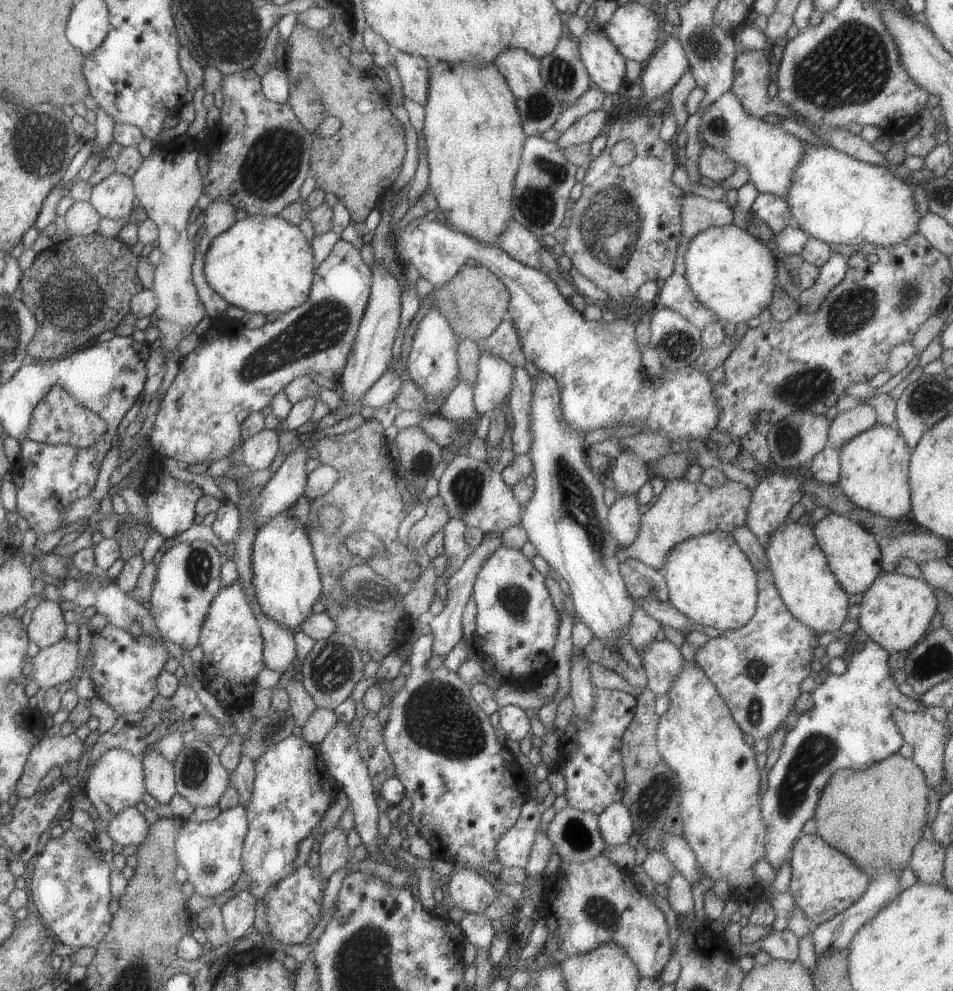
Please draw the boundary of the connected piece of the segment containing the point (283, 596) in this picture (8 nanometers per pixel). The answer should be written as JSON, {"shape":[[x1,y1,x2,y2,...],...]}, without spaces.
{"shape":[[287,512,268,519,256,530,251,549,251,584,260,611,293,634,313,612,311,606,322,589,312,546,304,531,303,519,293,520]]}

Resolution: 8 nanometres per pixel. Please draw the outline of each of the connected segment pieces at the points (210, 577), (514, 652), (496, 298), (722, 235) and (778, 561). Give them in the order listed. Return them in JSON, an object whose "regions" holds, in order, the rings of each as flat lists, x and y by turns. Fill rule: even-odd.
{"regions":[[[205,541,177,543,163,553,156,570,148,609,162,641,169,639,183,651,189,651,198,644,205,613,221,588,219,567,227,559]],[[501,545,494,550,477,571,471,597,476,606,476,627,470,644,480,657,493,662,494,670,507,672,513,683,521,684,528,676,541,672,545,664,552,661,552,650,560,625,558,612,545,586,544,576,533,567,531,560,520,549]],[[461,265,447,282,433,288,433,307,441,313,457,340,467,339,480,344,506,319,509,295,505,285,484,266]],[[733,223,696,234,684,254,684,271,697,300,724,322,747,322,771,302,776,287,776,261,769,246]],[[789,518,784,526,779,525,772,530,764,553,775,588,787,610,816,634,837,634,839,625,846,619,849,596,829,570,823,551,817,546,813,529]]]}

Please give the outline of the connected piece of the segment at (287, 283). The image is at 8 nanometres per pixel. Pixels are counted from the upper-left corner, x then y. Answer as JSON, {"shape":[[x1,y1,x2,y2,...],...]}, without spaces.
{"shape":[[247,215,227,230,212,238,203,257,203,272,213,292,216,292,229,304,245,310,261,314,283,314,300,304,307,298,315,268,313,267,312,248,297,225,289,224,279,215,259,216]]}

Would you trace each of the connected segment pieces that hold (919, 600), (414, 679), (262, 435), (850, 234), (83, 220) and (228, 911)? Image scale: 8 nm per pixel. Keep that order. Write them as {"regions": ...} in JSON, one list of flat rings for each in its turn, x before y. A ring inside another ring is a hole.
{"regions":[[[895,571,879,574,862,594,858,626,889,654,905,652,925,636,928,624,937,612,937,603,932,586,923,579,906,577]],[[417,635,409,644,410,653,408,664,410,665,410,673,405,675,405,683,403,688,393,696,390,700,391,709,388,718,384,724,383,738,384,743,391,757,394,766,394,776,401,782,403,786,403,794,411,800,412,807,410,809,410,821,415,825,420,839,425,840,425,844,429,844,433,858,438,863,449,862,458,865,460,869,469,869,475,872,487,872,493,874,498,879,502,864,496,860,495,845,503,833,511,828,511,825,520,815,521,805,528,799,528,782,527,774,522,771,517,763,514,754,503,744,497,737,495,730,489,723,489,717,477,706,470,693,470,686,465,684,463,680,457,676,456,672,450,671,443,666,438,669,430,670,425,667,426,660,432,655,432,636]],[[263,429,240,446,242,461,249,471,268,468,277,454,278,436,276,430]],[[804,144,804,155,792,172,788,195,784,198,799,227,808,231,811,237,828,245,851,244,862,246,869,243,875,246,891,246,915,234,920,214,917,212,913,187,903,180,897,180,887,167,872,165,851,158,833,147,810,146]],[[73,201,64,214,66,231,70,237,84,237,96,233,100,214,91,206,90,201]],[[247,890,239,891,220,906,224,929,229,940,239,939,253,926,256,898]]]}

